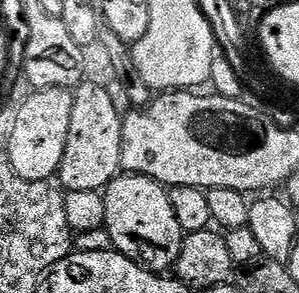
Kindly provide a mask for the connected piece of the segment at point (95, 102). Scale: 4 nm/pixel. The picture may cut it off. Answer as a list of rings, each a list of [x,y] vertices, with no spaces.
[[[81,82],[73,92],[70,133],[57,175],[60,187],[66,192],[101,192],[121,172],[122,122],[117,106],[103,87]]]

